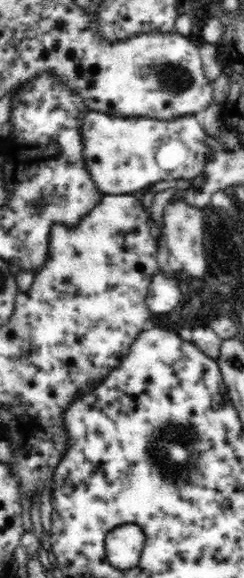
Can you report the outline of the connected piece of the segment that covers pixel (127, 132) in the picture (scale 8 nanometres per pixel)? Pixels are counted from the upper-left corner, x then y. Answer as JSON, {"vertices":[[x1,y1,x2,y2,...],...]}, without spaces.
{"vertices":[[88,109,80,126,80,135,82,135,82,160,86,159,91,179,103,195,134,193,148,189,160,181,196,179,208,164,204,157,208,154,213,157,209,144,205,143,209,136,204,131,202,119,194,114,170,120,158,120,145,116,123,118]]}

